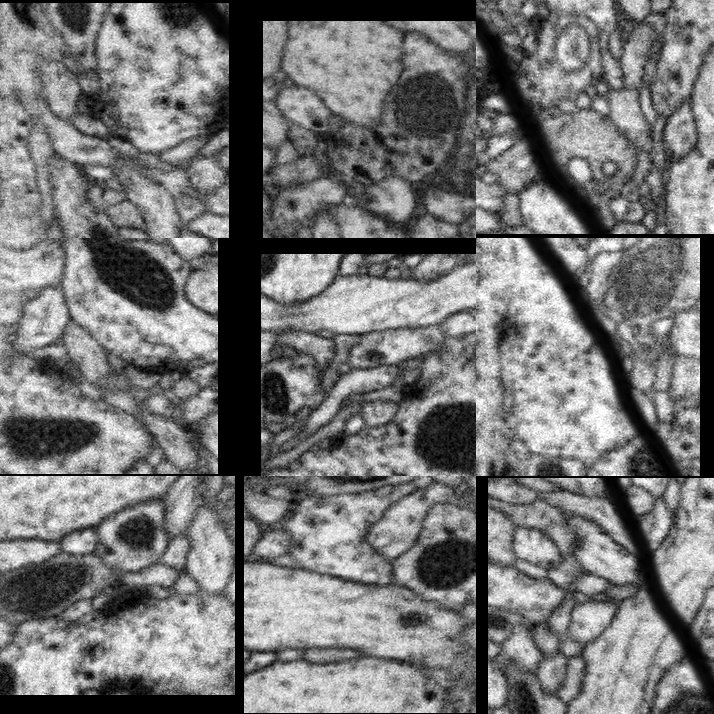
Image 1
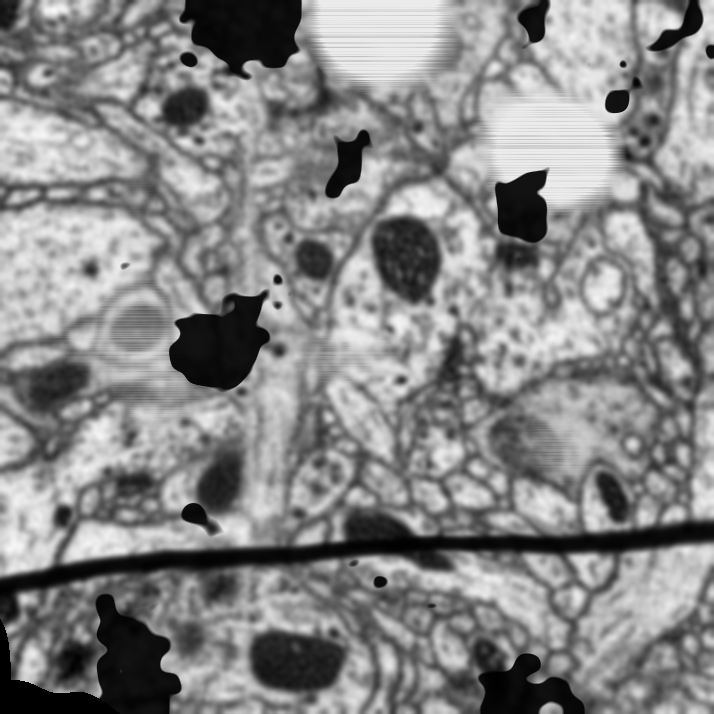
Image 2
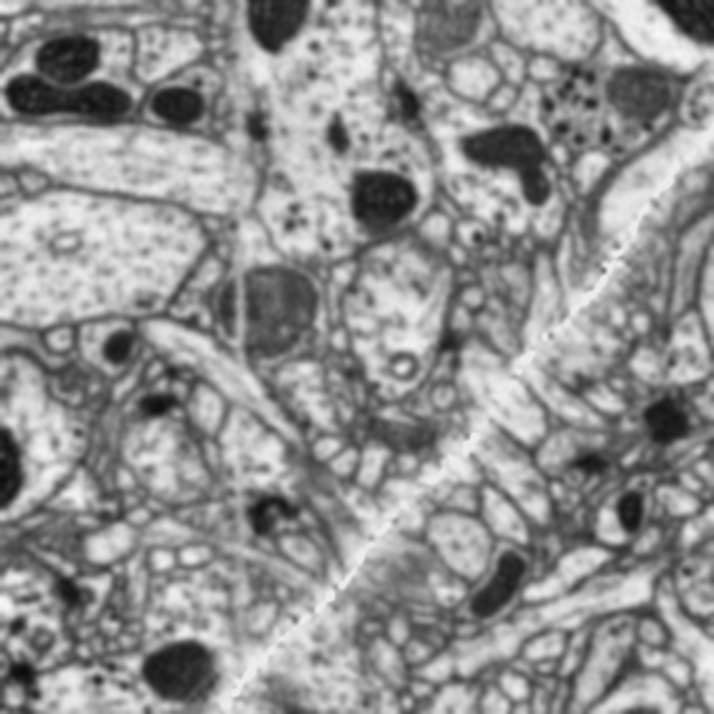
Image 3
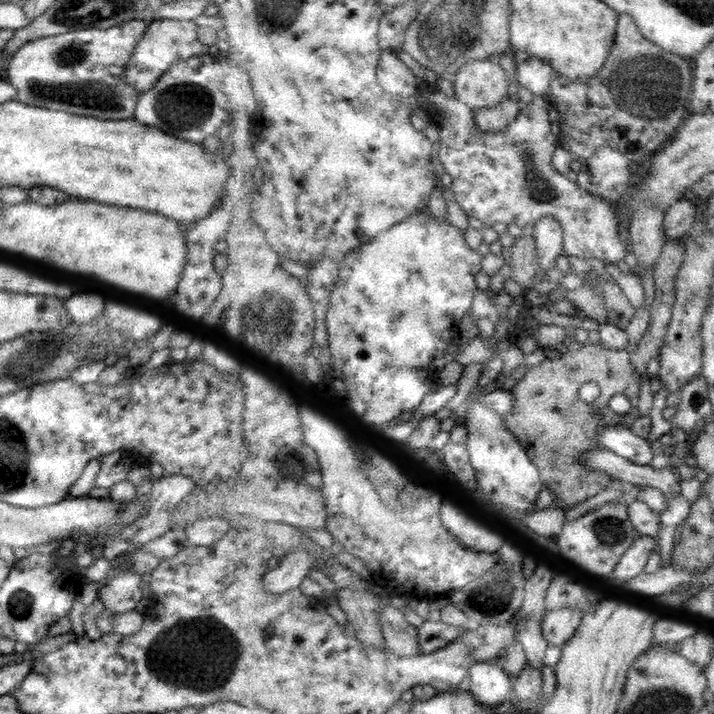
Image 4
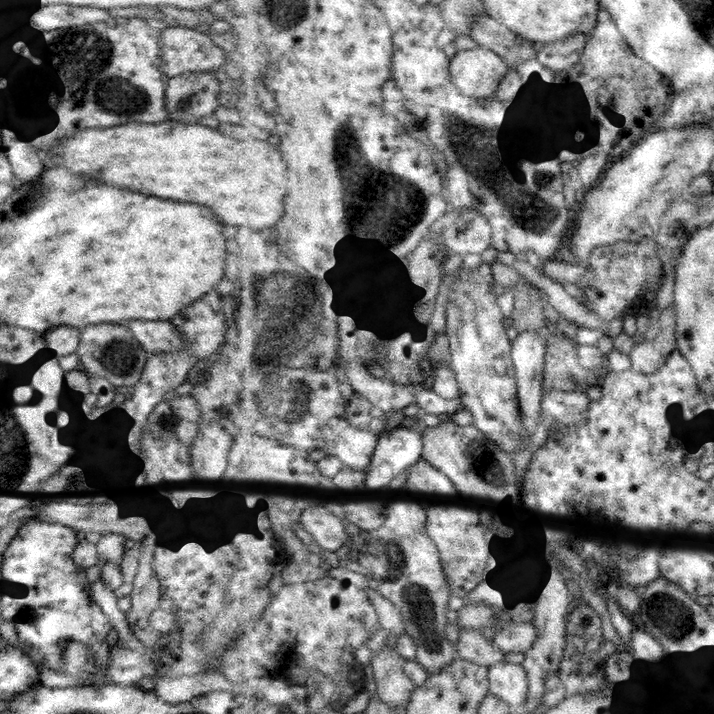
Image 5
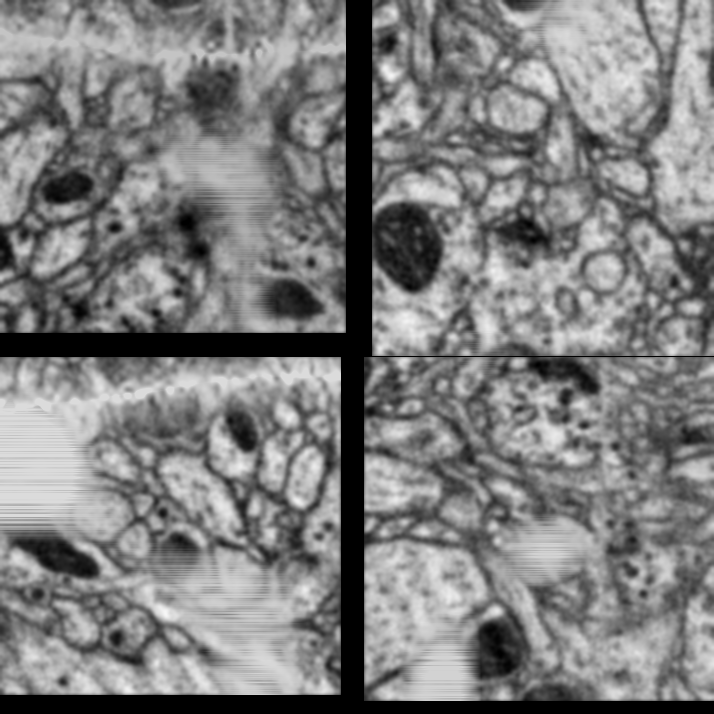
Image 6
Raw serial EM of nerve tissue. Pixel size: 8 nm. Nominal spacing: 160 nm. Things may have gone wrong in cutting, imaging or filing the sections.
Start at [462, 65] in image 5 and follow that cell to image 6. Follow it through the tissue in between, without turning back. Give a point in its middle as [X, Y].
[524, 115]

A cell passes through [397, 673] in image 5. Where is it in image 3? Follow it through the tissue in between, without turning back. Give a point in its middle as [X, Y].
[389, 660]

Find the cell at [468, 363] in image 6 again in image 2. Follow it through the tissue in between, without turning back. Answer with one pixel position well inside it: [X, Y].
[138, 12]

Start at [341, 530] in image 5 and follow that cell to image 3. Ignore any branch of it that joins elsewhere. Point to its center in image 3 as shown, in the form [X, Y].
[295, 547]

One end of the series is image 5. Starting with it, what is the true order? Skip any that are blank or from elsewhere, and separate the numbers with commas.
5, 3, 4, 1, 2, 6

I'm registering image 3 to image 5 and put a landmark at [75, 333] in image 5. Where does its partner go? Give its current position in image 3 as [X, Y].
[68, 330]

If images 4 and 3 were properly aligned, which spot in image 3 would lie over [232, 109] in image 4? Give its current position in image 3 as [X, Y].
[230, 107]

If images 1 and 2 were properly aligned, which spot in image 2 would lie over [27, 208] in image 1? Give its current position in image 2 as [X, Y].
[266, 462]

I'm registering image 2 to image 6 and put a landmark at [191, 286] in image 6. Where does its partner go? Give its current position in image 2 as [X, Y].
[192, 645]

